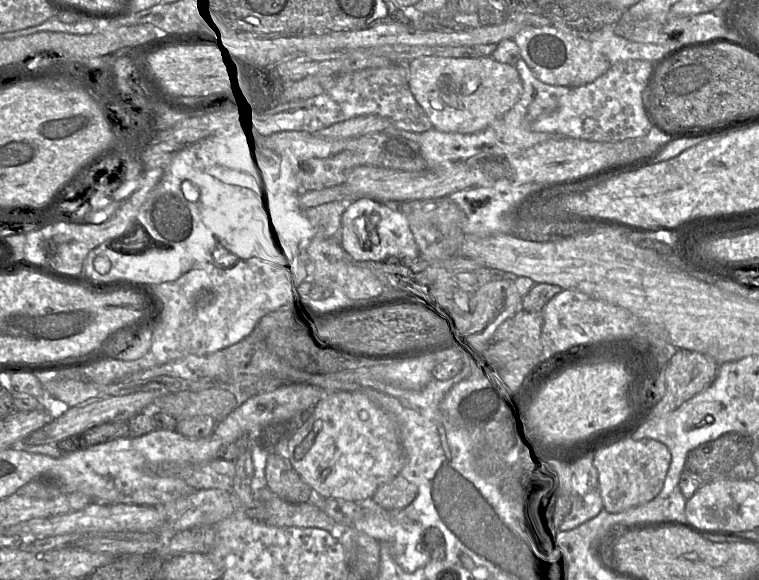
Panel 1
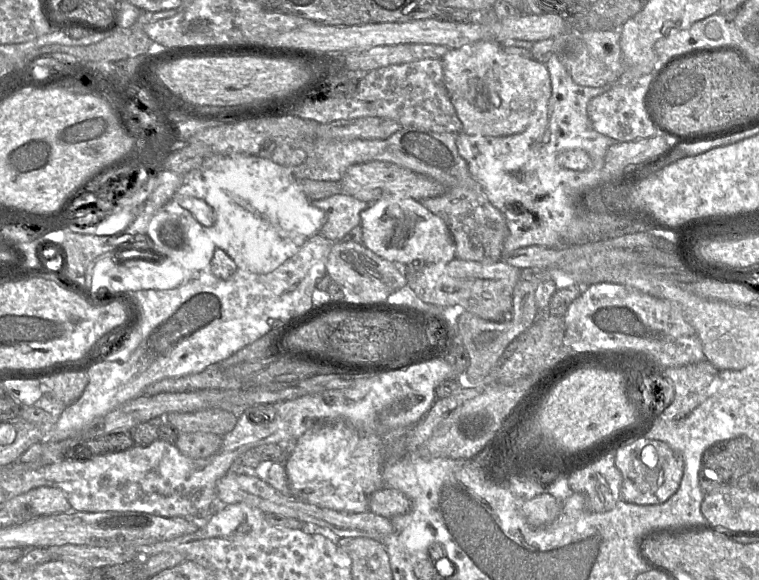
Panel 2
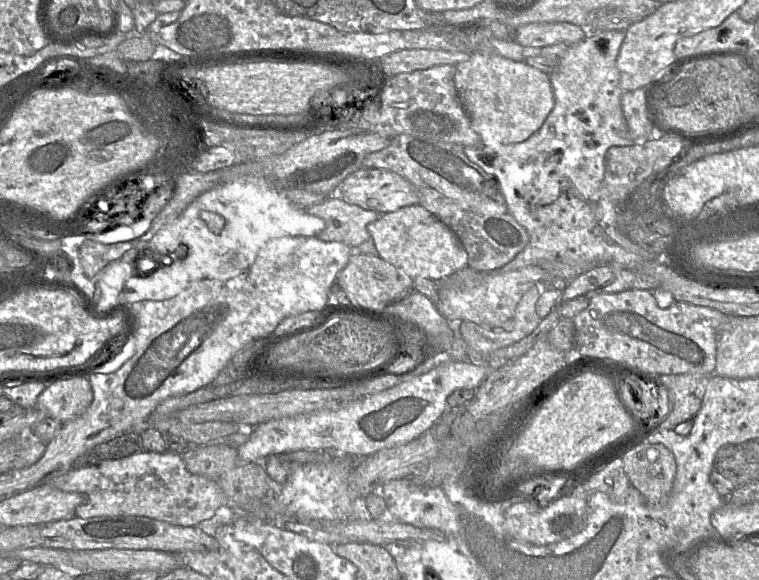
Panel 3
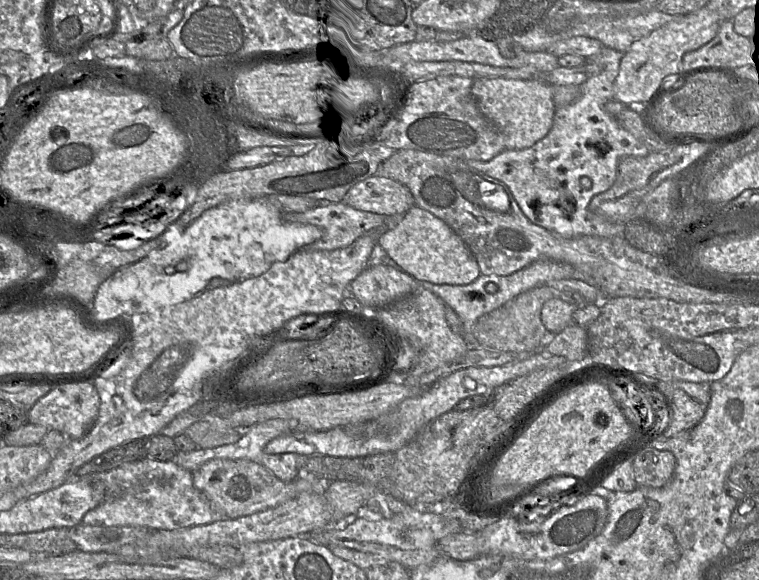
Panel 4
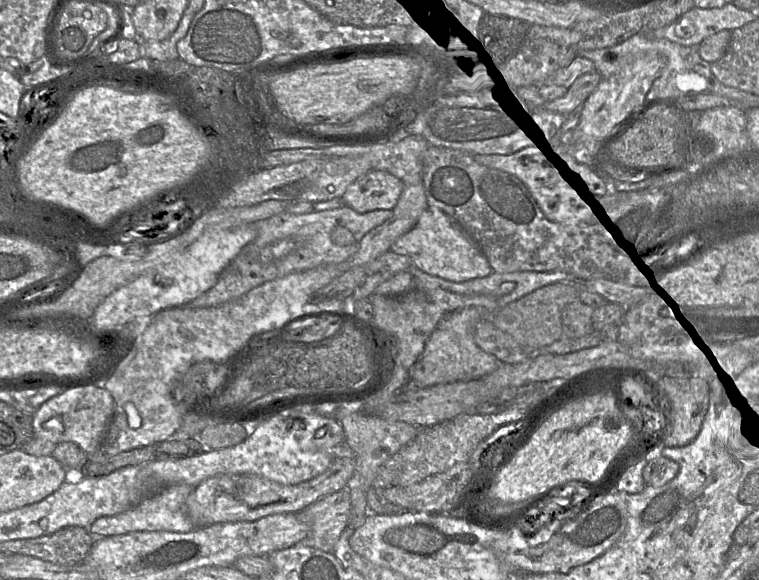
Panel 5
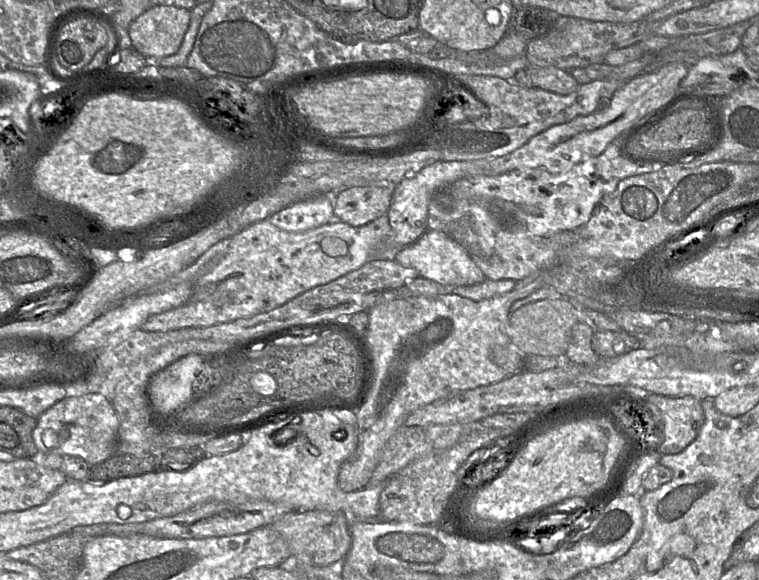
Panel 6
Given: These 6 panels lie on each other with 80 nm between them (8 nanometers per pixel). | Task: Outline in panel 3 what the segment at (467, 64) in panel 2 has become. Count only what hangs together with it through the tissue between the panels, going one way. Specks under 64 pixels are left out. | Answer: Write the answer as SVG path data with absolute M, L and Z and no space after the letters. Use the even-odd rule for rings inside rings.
M471 53L467 60L455 66L454 82L459 100L473 128L479 133L485 145L525 141L542 126L555 104L548 74L538 68L515 62L496 53Z

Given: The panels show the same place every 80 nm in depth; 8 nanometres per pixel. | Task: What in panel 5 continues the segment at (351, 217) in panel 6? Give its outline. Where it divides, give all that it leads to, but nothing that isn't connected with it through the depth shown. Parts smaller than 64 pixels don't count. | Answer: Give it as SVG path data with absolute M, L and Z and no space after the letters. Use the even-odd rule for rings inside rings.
M372 170L349 185L341 202L359 213L392 210L403 188L403 181L393 174Z

